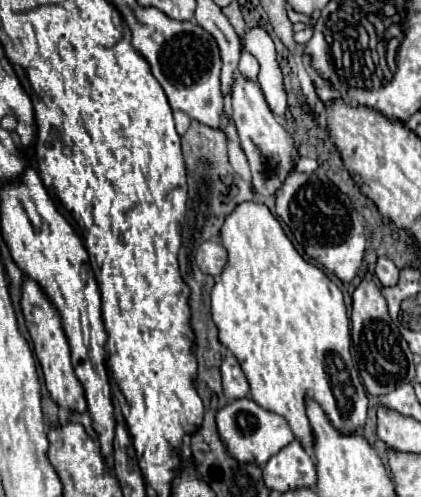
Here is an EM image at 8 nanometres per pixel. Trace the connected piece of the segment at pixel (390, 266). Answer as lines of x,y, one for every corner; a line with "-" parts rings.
379,257
375,263
375,275
381,281
381,285
395,285
399,279
399,269
391,259

